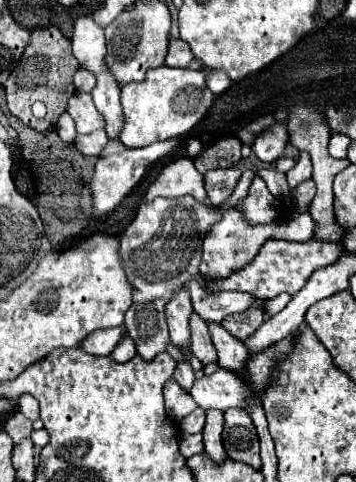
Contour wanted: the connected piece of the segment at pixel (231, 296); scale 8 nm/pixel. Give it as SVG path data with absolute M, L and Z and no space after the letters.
M192 279L192 283L188 283L188 291L192 297L192 305L194 311L204 319L204 321L222 321L226 315L232 313L242 313L248 311L254 303L260 305L260 309L264 309L264 301L252 297L250 293L232 293L232 291L224 291L224 293L208 293L204 283L200 283L200 279Z

